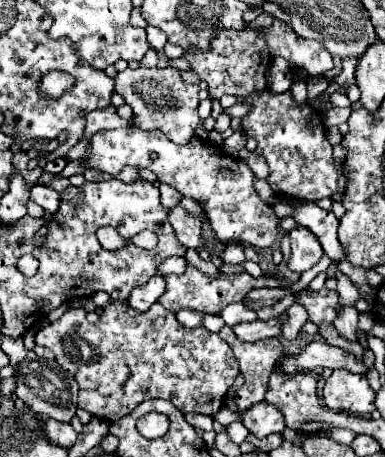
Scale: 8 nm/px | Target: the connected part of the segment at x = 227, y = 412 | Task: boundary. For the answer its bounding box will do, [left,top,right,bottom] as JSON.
[215,406,241,426]

